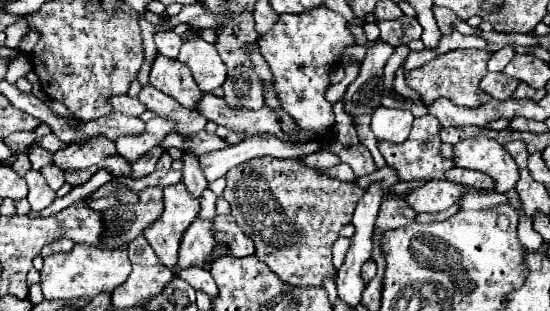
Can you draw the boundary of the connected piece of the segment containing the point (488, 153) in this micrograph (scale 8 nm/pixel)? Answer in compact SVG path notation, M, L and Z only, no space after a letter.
M486 137L464 139L454 145L454 163L464 169L476 169L490 175L496 183L496 191L506 193L518 183L518 167L504 147Z

